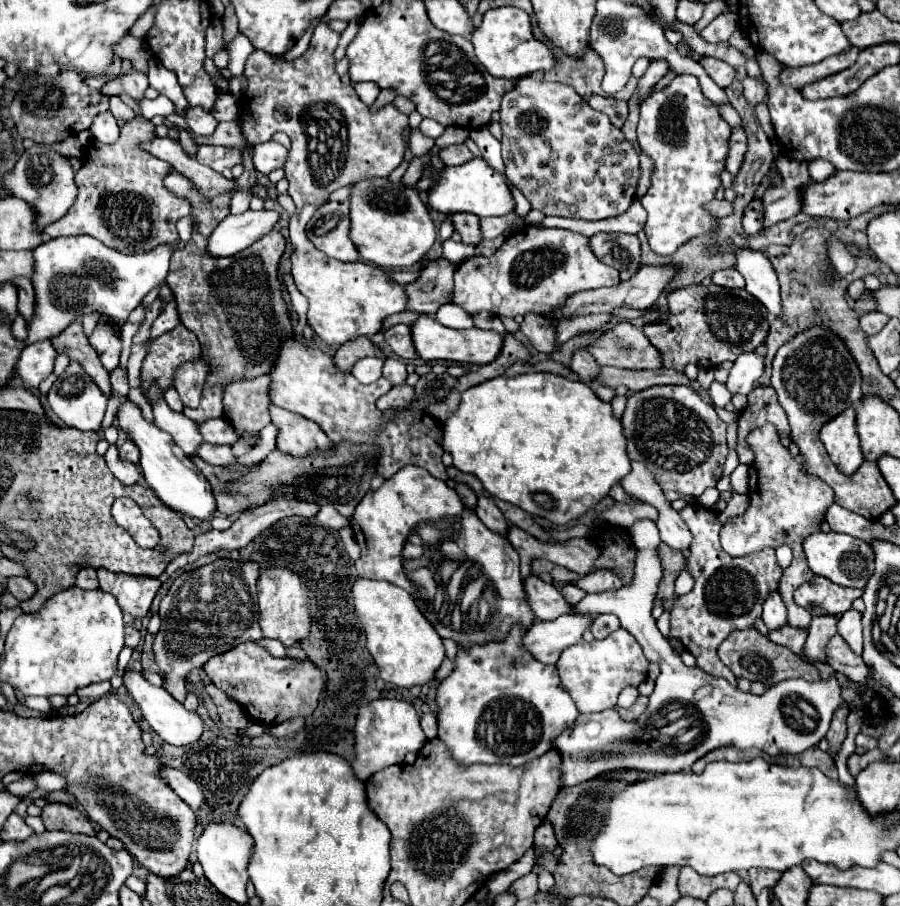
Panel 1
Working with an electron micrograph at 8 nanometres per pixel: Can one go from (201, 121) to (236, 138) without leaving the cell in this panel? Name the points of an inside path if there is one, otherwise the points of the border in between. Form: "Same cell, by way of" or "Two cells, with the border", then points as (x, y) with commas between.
Two cells, with the border (192, 131), (195, 134), (198, 134), (199, 136), (211, 136), (211, 134), (215, 132), (215, 130), (217, 129), (218, 123)

